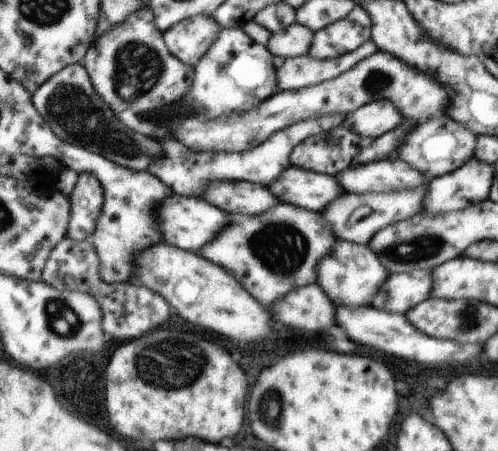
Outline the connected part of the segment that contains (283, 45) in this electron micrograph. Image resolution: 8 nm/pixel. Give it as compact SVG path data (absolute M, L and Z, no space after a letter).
M293 22L288 28L271 33L264 48L272 55L281 59L293 59L308 55L312 43L313 32Z

